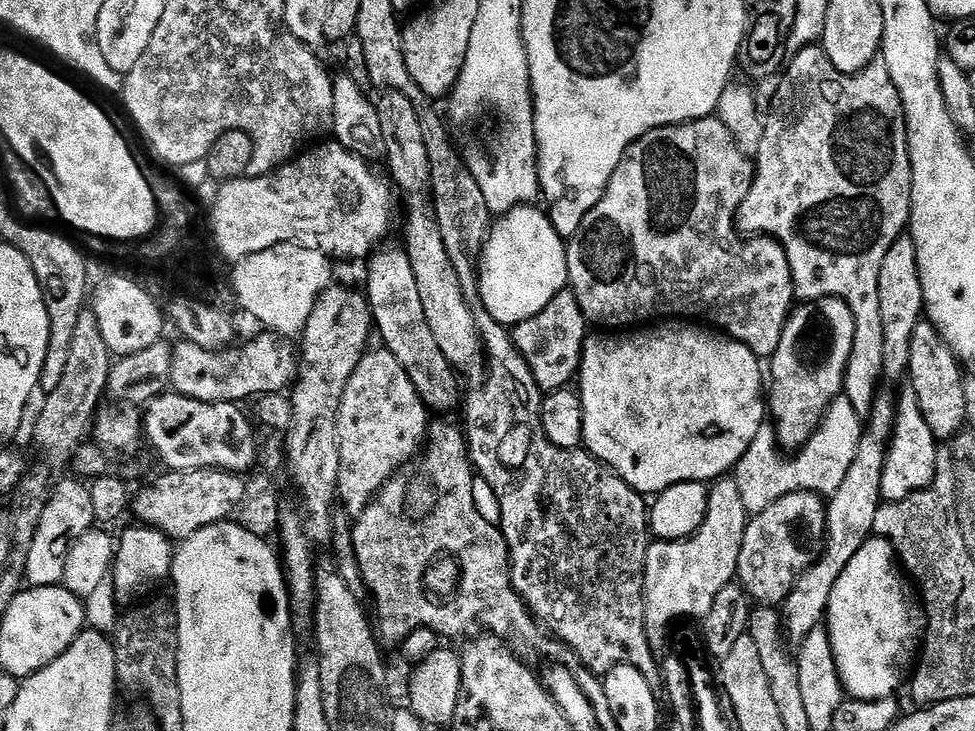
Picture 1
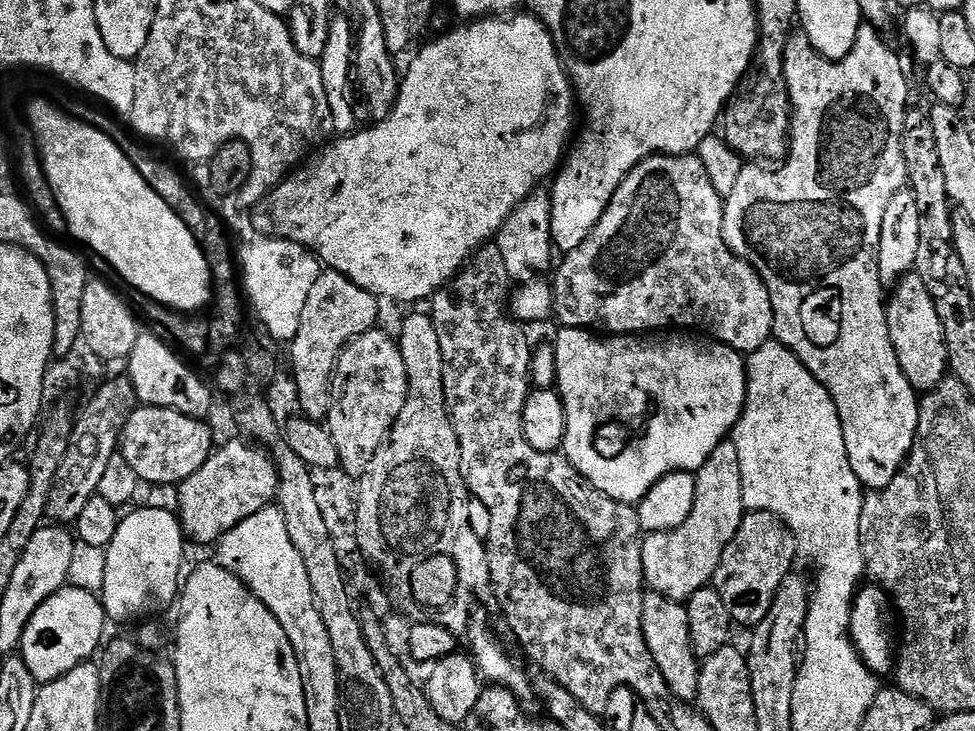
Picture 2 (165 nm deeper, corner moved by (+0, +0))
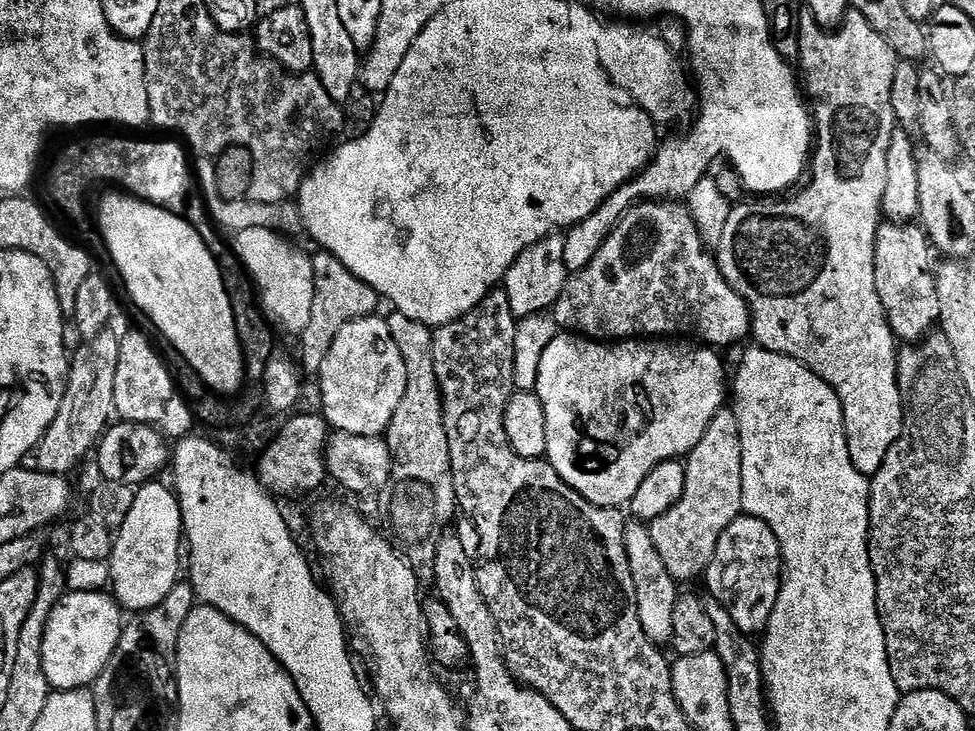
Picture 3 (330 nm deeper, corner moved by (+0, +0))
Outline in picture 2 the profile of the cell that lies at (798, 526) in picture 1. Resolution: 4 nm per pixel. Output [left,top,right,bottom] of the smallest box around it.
[714,512,798,626]

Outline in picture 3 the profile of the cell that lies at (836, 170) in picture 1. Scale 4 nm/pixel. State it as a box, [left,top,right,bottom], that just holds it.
[714,10,906,478]

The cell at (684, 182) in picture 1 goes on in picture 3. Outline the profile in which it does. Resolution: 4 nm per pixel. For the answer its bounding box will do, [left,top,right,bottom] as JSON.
[554,198,752,350]

